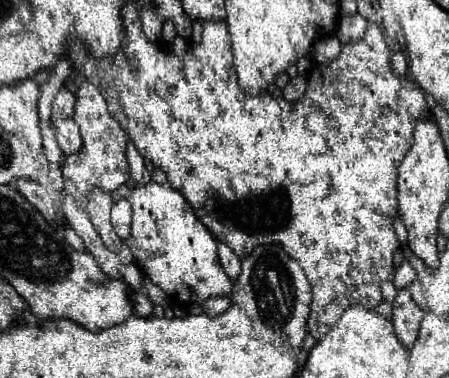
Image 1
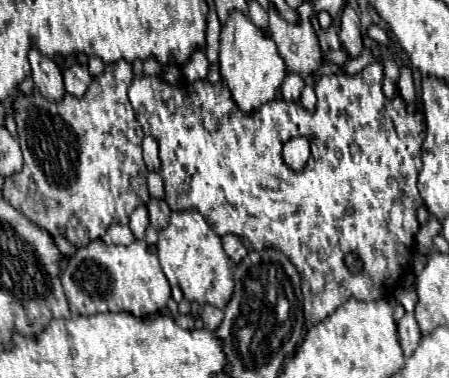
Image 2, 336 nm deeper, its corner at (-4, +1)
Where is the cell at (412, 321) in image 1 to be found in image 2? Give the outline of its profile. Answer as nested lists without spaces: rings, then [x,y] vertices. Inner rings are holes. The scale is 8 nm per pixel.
[[[406,313],[398,321],[398,335],[400,335],[400,345],[404,349],[404,355],[406,357],[412,355],[414,349],[418,347],[418,343],[420,343],[420,337],[422,337],[420,327],[418,327],[418,323],[414,319],[414,313]]]

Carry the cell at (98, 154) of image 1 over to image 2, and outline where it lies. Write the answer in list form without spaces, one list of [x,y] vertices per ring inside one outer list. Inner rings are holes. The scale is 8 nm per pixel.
[[[116,61],[106,65],[104,73],[94,77],[82,99],[66,93],[60,103],[44,99],[38,91],[32,95],[18,95],[14,99],[16,125],[24,167],[16,175],[4,179],[2,197],[32,223],[44,227],[52,237],[64,235],[74,247],[86,247],[90,241],[100,239],[112,223],[126,225],[130,213],[146,205],[150,195],[146,187],[146,165],[142,161],[144,131],[138,125],[134,111],[128,103],[128,85],[132,83],[132,65]]]

